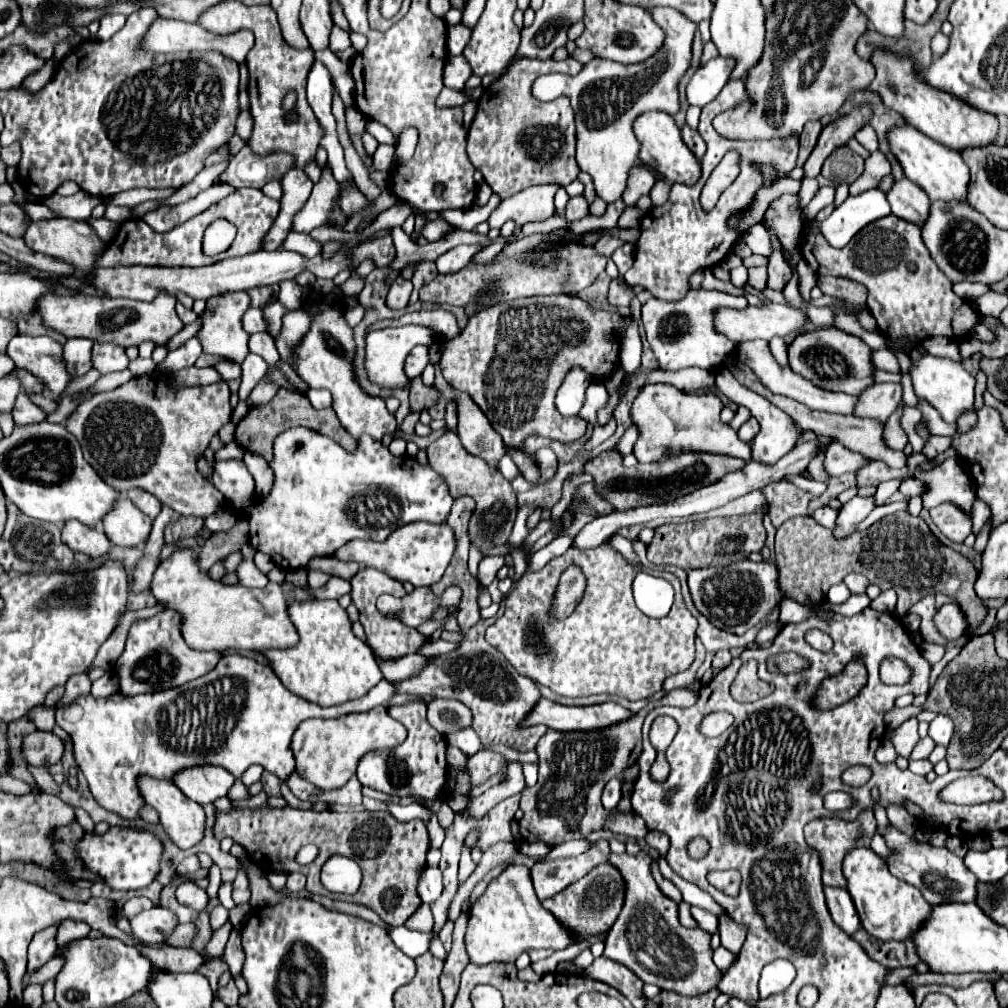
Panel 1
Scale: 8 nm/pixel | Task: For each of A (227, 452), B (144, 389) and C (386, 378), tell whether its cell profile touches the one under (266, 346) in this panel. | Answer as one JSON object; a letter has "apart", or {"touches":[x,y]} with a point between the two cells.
{"A":"apart","B":"apart","C":"apart"}

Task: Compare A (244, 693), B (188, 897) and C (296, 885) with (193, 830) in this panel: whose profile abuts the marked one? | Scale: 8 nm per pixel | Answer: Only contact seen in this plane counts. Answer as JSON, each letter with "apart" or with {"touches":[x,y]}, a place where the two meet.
{"A":{"touches":[150,777]},"B":"apart","C":"apart"}

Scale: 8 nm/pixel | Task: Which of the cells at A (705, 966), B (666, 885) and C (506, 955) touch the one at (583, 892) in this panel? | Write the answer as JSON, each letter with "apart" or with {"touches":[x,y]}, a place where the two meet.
{"A":{"touches":[624,896]},"B":"apart","C":{"touches":[558,920]}}

